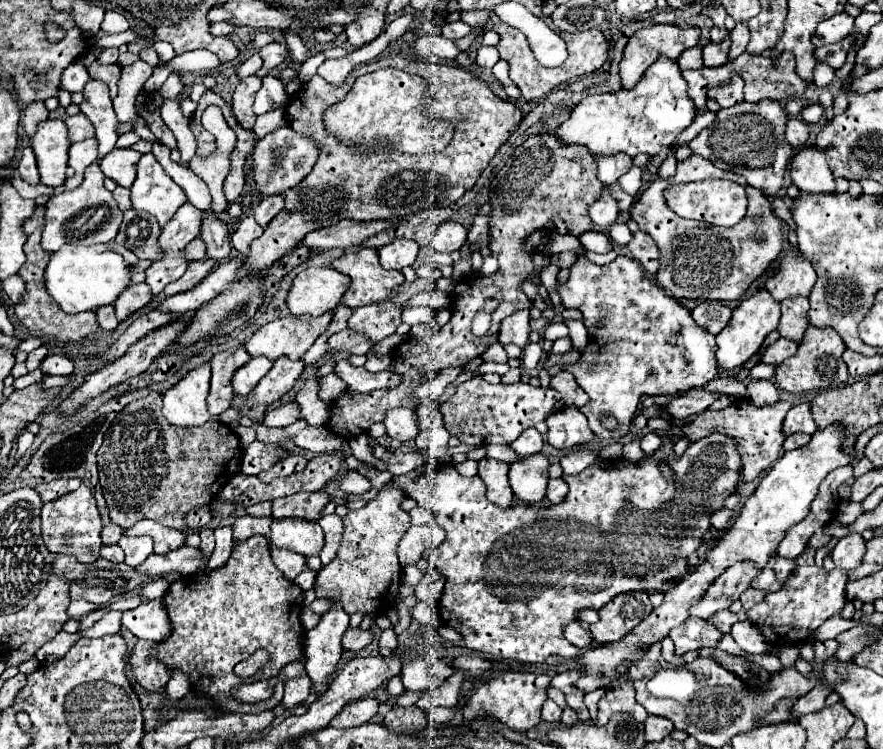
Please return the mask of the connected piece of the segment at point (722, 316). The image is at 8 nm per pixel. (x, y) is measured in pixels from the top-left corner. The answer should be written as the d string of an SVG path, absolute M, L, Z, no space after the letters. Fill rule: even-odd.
M701 302L691 310L691 316L707 332L719 334L731 318L731 308L721 302Z

